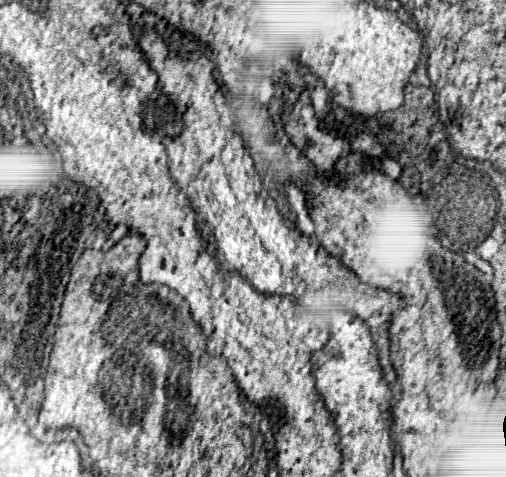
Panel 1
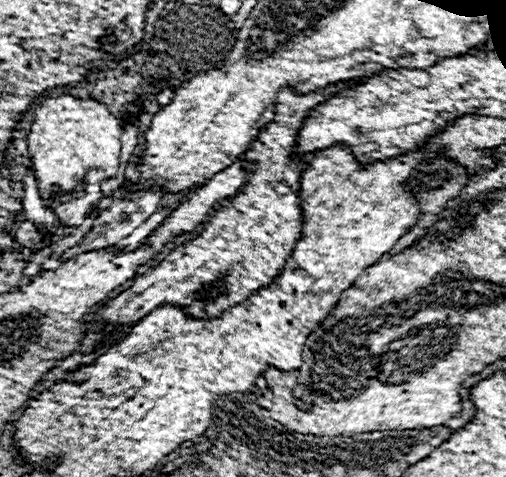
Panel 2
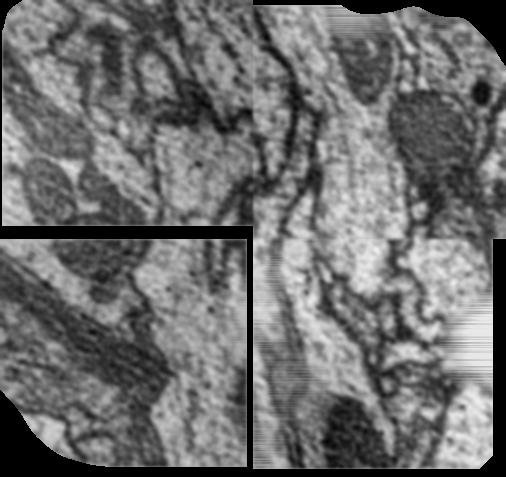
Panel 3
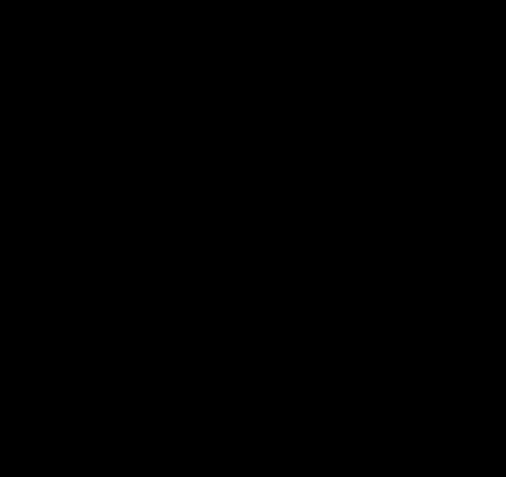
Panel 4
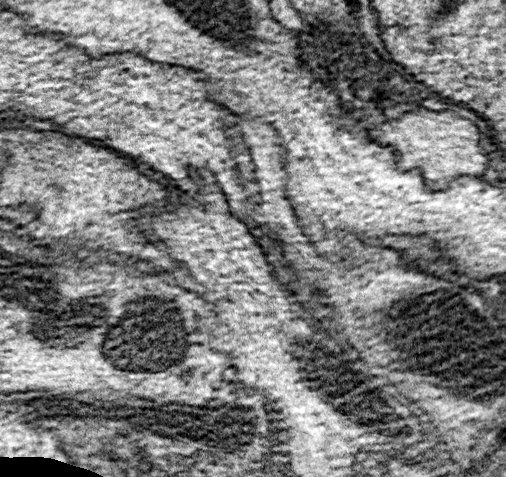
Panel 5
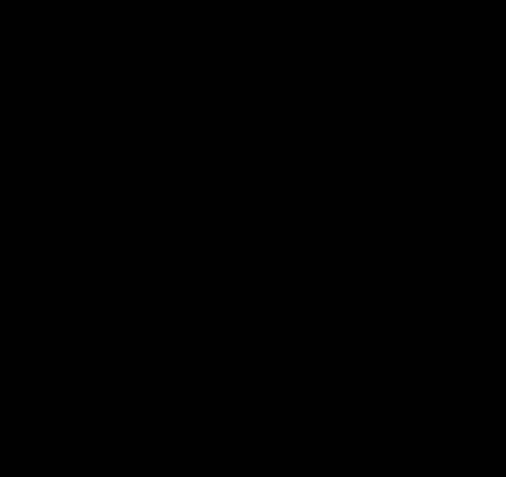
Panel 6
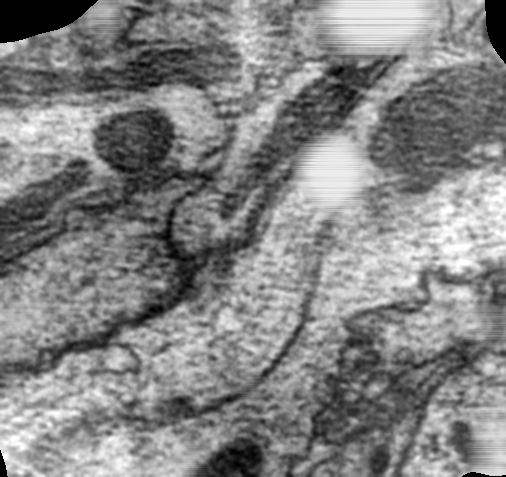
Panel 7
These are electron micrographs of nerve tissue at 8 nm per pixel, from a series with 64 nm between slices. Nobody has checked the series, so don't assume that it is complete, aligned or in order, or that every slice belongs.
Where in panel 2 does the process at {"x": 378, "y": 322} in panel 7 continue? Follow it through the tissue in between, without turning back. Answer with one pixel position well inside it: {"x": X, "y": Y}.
{"x": 75, "y": 144}

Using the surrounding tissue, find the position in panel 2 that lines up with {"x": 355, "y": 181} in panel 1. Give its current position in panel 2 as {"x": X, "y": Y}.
{"x": 175, "y": 135}

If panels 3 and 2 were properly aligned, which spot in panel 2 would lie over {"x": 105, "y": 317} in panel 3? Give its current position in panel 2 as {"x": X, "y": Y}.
{"x": 283, "y": 413}

